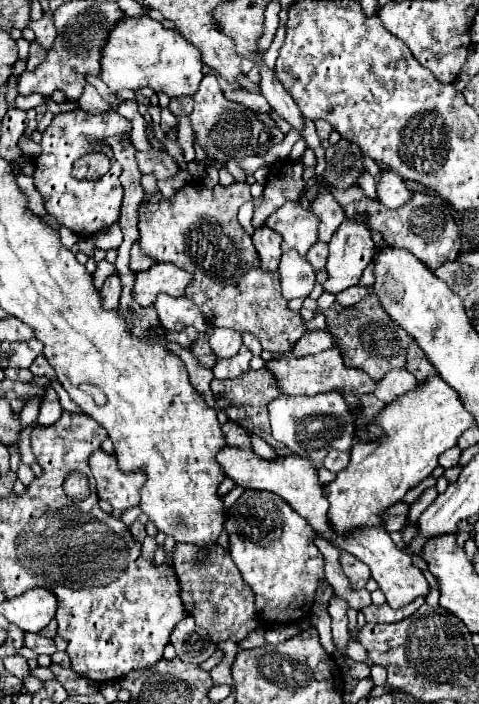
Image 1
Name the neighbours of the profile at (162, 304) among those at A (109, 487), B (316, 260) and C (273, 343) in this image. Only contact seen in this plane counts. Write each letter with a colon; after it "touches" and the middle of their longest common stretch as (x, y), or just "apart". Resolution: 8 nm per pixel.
A: apart
B: apart
C: touches (198, 308)

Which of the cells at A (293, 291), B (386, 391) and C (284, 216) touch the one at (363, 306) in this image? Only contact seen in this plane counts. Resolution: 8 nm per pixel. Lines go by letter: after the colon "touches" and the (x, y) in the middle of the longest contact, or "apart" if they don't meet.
A: apart
B: touches (388, 370)
C: apart

